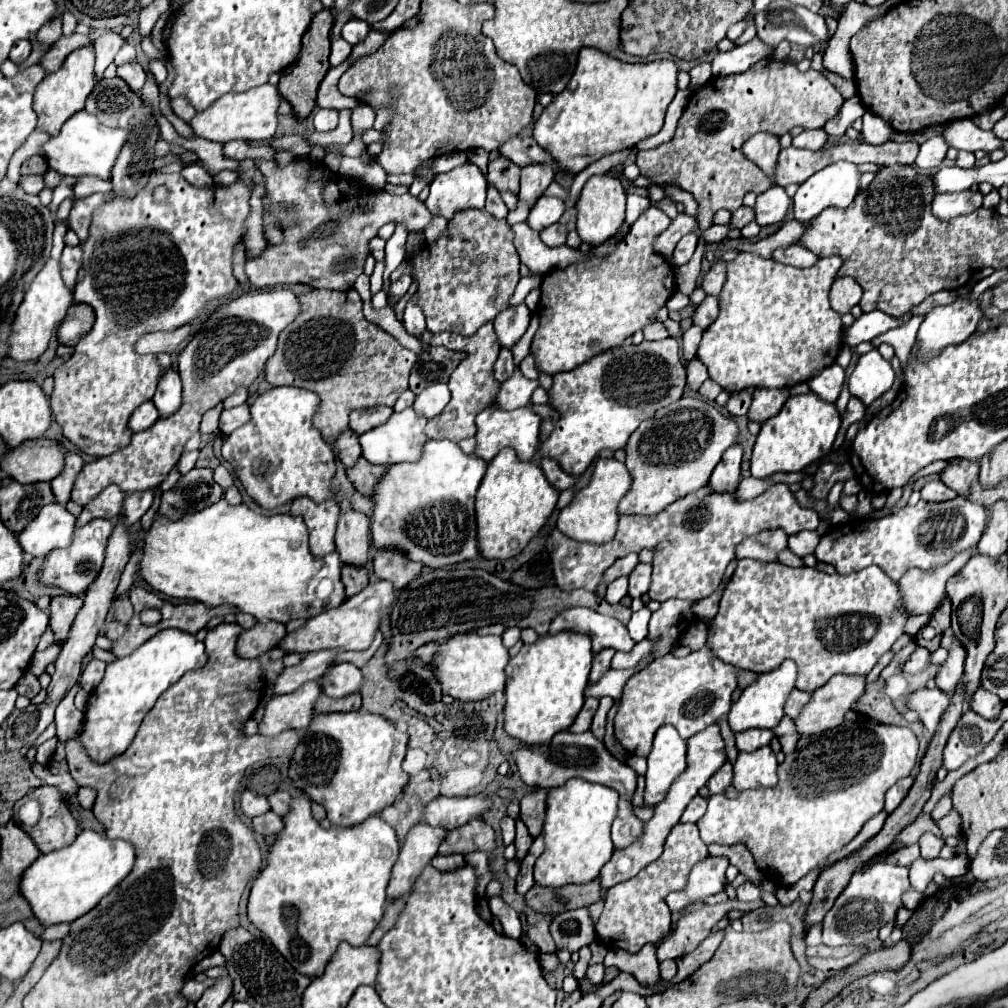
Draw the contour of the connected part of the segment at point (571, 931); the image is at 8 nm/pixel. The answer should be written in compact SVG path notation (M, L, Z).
M576 908L564 914L558 914L552 920L550 934L558 944L558 948L566 948L570 952L578 952L580 948L596 940L594 922L590 918L588 908Z

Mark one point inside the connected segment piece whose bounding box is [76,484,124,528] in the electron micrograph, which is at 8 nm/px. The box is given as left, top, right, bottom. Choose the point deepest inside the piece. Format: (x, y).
(107, 504)

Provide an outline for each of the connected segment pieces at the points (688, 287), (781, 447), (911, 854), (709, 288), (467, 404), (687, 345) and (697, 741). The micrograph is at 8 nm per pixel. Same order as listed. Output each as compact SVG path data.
M700 240L700 242L698 242L698 248L696 248L696 252L694 252L694 258L692 258L688 264L676 268L676 290L678 290L678 292L682 292L682 294L686 294L686 296L692 294L692 290L696 288L696 278L699 277L701 272L703 257L704 240Z
M808 392L800 396L790 396L782 410L766 420L758 432L754 452L752 452L752 476L768 478L776 472L800 472L808 464L824 458L838 434L840 412L836 404L822 400L818 394Z
M912 844L912 846L902 846L896 852L892 852L886 862L888 864L896 864L896 866L910 866L916 858L920 858L920 846Z
M714 262L712 268L706 272L704 280L702 280L702 290L706 292L706 296L718 296L720 288L724 286L724 274L726 270L726 262Z
M486 322L472 336L440 332L440 334L432 336L430 344L444 346L444 348L450 348L450 350L456 350L456 352L464 352L466 358L460 362L460 366L456 366L456 370L450 376L448 388L452 392L452 400L448 402L448 406L444 408L442 414L438 414L432 420L428 420L426 436L428 438L436 438L436 440L446 438L446 440L452 440L452 442L460 442L464 438L472 438L476 434L476 424L474 424L476 414L488 406L488 402L496 396L498 386L500 386L492 376L492 366L494 366L494 362L498 358L498 352L500 352L500 344L496 344L494 326L492 326L492 322Z
M693 325L682 334L682 348L685 360L689 363L695 356L702 339L703 329Z
M712 724L708 726L706 730L694 734L688 742L688 752L686 752L686 758L688 758L688 766L684 770L684 774L680 774L680 778L676 778L676 782L670 786L666 798L656 804L654 808L654 816L644 824L644 836L640 836L636 842L632 842L632 846L626 846L624 850L614 850L612 854L612 860L600 870L600 884L604 886L604 890L612 888L614 884L622 882L622 880L628 880L632 878L636 872L640 872L646 864L654 862L662 850L664 850L664 842L666 842L666 836L670 834L672 826L678 824L684 808L688 806L688 802L692 800L692 796L698 794L698 790L708 782L708 778L726 762L726 752L724 752L724 740L720 736L720 728L718 724Z

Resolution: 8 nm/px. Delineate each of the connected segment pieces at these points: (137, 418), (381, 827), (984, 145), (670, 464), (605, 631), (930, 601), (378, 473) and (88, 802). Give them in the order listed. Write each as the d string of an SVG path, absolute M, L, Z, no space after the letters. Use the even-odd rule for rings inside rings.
M144 402L140 408L134 410L132 418L130 418L130 428L132 432L142 432L144 428L150 428L156 420L158 420L158 412L156 406L152 402Z
M308 796L292 798L284 820L284 830L268 850L268 862L252 882L248 896L248 920L264 932L280 954L300 972L310 978L322 976L330 956L340 942L360 946L382 920L386 904L386 886L390 870L398 858L398 840L390 824L380 816L366 818L360 826L350 828L322 828L314 820Z
M970 118L952 122L948 126L948 130L944 132L944 136L952 148L968 150L968 152L976 152L976 150L992 152L1004 144L1000 138L994 136L994 132L986 132L986 130L980 130L978 126L974 126L974 122Z
M680 398L672 406L660 408L652 418L644 420L630 436L626 444L626 468L632 474L632 486L628 494L620 500L620 514L658 514L674 500L686 496L688 492L696 492L708 484L708 478L716 464L720 462L726 448L740 442L738 426L734 420L722 416L714 406L696 400L696 398Z
M572 606L564 612L560 612L552 624L550 634L558 634L562 630L574 630L588 634L592 638L592 650L600 652L604 648L614 648L622 652L630 652L634 648L634 640L628 634L628 628L622 622L616 622L616 618L602 616L588 608Z
M972 548L964 550L952 562L940 568L906 570L904 576L896 580L902 602L904 602L904 614L908 616L932 614L940 606L940 600L946 596L948 578L952 578L968 562L972 552L974 552Z
M360 456L360 460L352 466L352 468L346 468L346 476L348 480L354 484L354 488L364 494L364 496L370 496L372 490L374 490L374 484L384 476L386 472L386 466L378 466L378 464L370 464L366 462L366 458Z
M82 786L82 788L78 790L78 802L80 802L82 808L92 808L94 800L96 800L96 790L94 790L94 788Z

